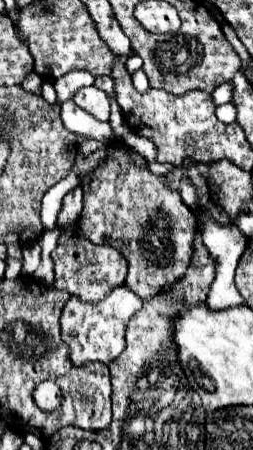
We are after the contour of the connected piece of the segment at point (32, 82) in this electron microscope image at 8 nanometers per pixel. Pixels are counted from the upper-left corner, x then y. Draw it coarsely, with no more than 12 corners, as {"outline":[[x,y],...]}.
{"outline":[[31,72],[23,84],[27,92],[41,94],[41,76]]}

